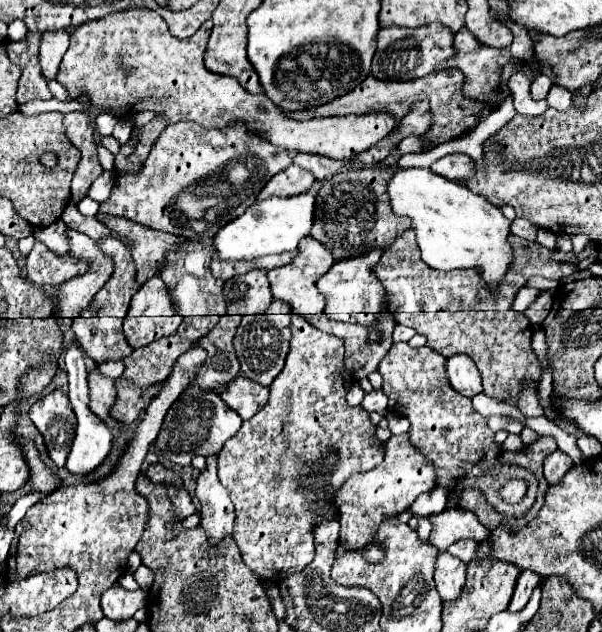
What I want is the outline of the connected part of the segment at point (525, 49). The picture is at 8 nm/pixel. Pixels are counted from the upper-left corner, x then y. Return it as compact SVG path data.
M501 19L501 23L505 27L509 27L513 33L513 43L509 45L511 55L521 61L531 61L533 59L533 43L531 43L527 31L523 27L517 27L517 23L505 23L505 19Z

